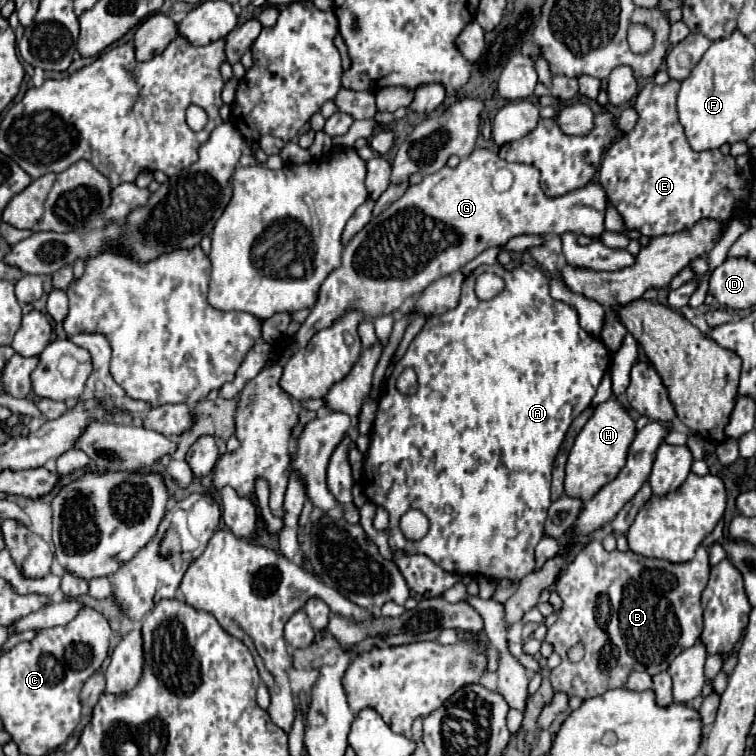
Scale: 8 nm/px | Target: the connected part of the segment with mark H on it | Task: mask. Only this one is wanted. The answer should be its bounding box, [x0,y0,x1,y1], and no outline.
[565,398,635,500]

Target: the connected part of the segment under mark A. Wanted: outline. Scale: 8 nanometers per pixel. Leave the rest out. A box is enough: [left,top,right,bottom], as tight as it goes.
[363,264,611,580]

